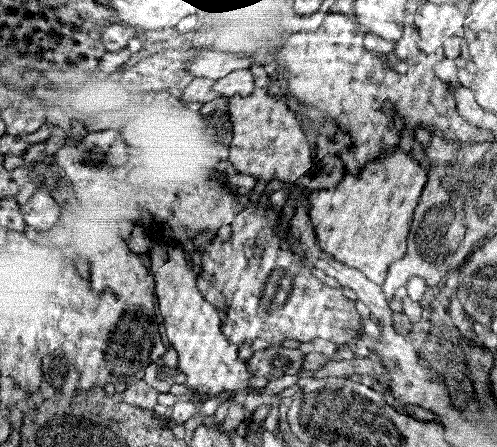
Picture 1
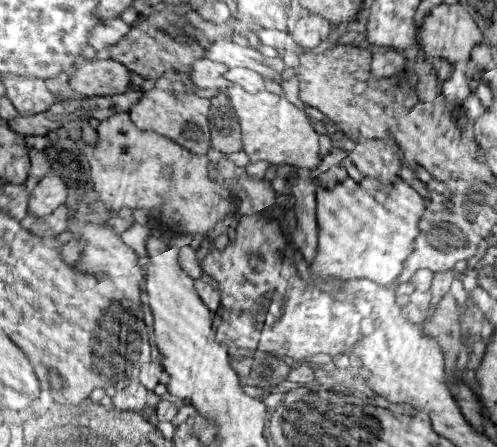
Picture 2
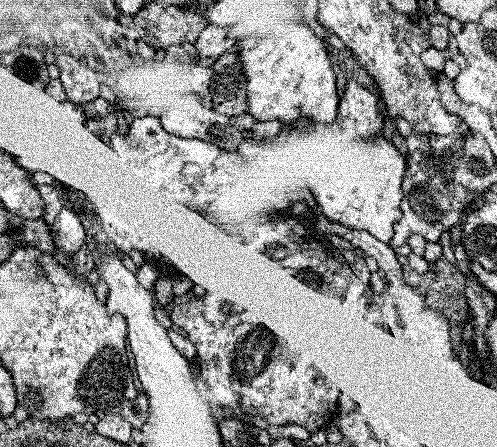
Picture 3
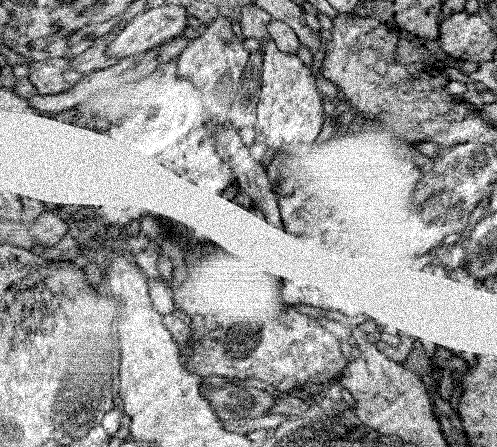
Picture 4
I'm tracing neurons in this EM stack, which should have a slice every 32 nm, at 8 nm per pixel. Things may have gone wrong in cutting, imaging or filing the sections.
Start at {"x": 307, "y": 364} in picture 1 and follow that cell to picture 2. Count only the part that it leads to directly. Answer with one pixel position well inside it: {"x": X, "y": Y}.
{"x": 302, "y": 374}

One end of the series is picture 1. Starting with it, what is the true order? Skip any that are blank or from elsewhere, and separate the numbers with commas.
1, 3, 2, 4

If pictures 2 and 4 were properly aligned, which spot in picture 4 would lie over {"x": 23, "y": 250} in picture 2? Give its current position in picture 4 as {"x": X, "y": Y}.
{"x": 42, "y": 273}

